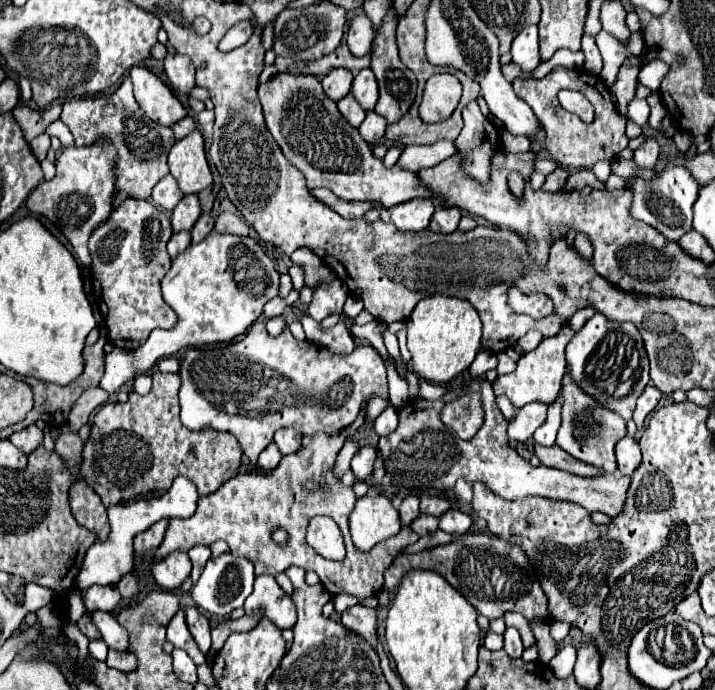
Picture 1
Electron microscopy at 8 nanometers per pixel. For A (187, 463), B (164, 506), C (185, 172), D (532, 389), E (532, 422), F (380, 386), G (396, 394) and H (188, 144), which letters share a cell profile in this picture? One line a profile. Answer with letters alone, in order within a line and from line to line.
A
B
C H
D
E
F
G

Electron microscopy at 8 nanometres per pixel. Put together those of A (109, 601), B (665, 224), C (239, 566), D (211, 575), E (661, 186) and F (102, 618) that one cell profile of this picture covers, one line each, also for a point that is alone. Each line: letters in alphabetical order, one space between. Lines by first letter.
A
B E
C D
F

